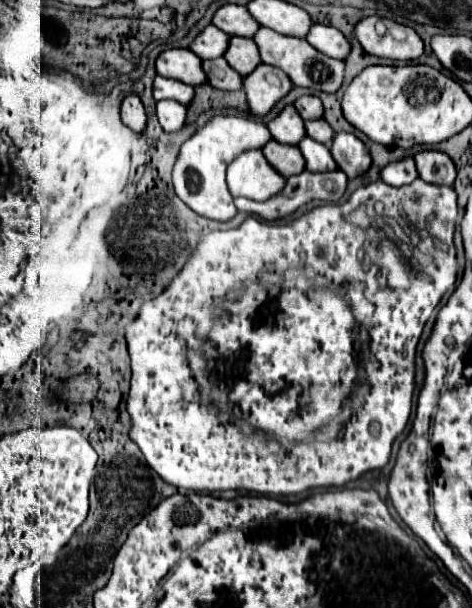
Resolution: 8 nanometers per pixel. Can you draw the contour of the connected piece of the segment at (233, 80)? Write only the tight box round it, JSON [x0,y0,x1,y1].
[205,59,243,91]

